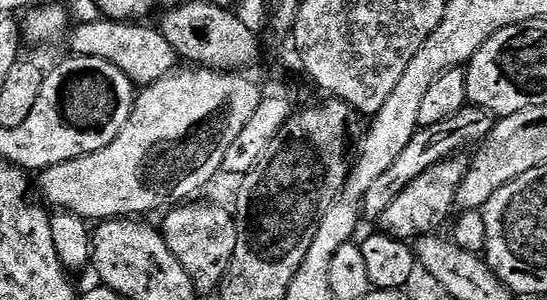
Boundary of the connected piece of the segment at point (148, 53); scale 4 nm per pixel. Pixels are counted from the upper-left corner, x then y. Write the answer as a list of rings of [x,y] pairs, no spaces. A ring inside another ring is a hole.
[[[100,18],[92,24],[75,24],[69,32],[70,51],[76,56],[92,56],[105,62],[113,62],[113,66],[120,68],[136,86],[155,84],[176,71],[177,57],[173,46],[169,46],[158,27],[146,28],[145,25],[143,22],[124,22],[106,18]]]

